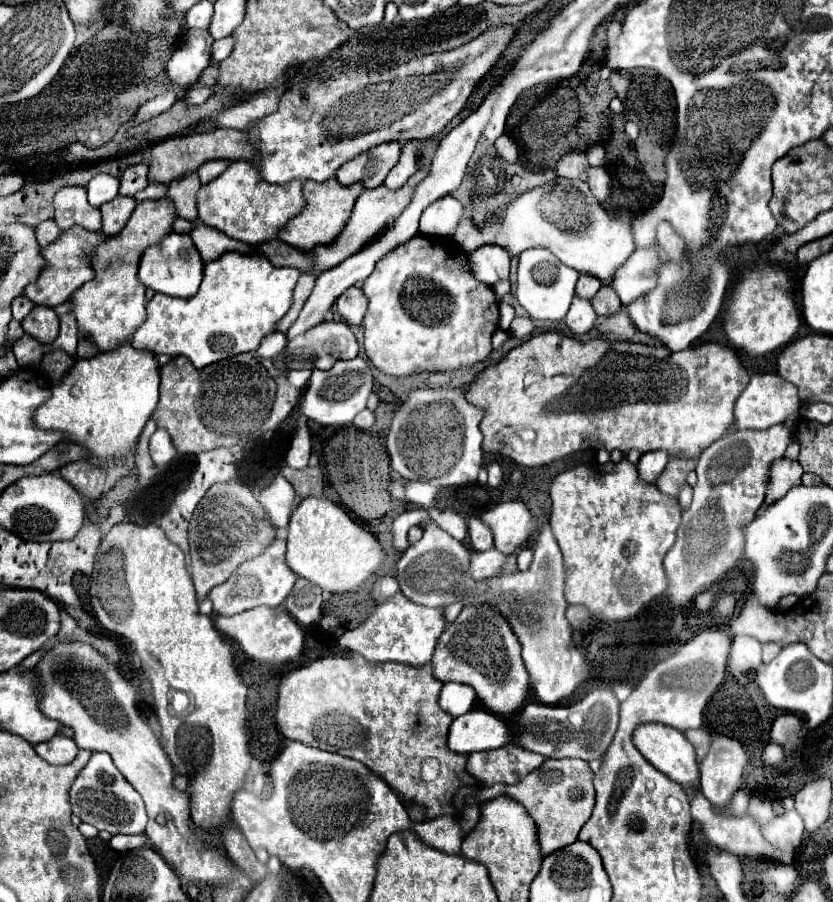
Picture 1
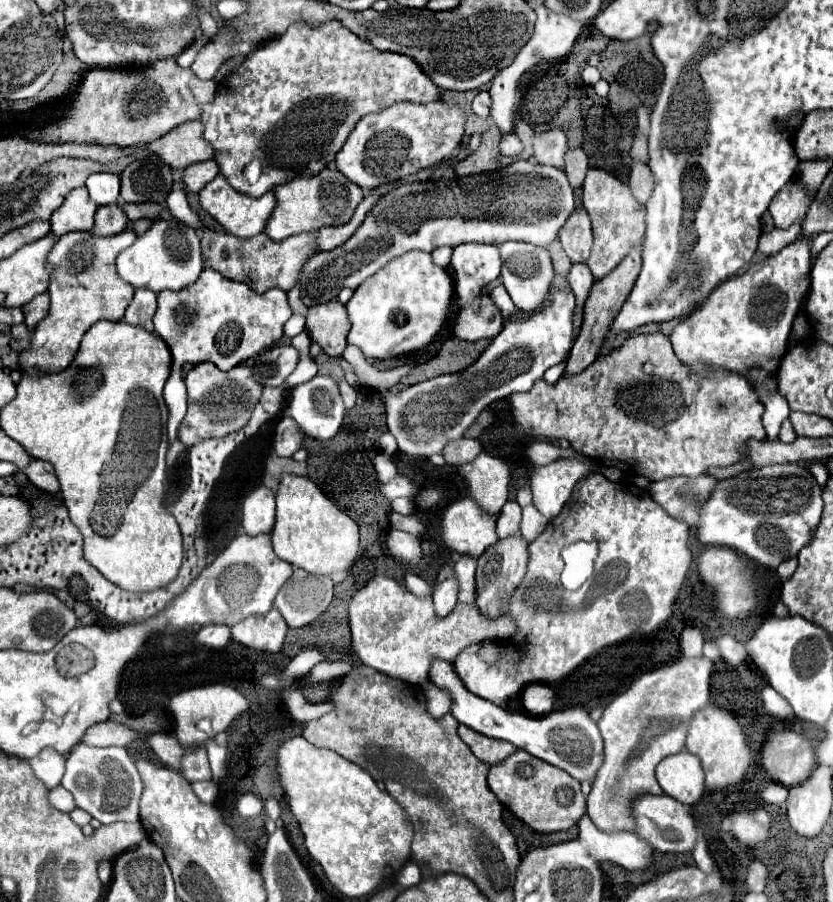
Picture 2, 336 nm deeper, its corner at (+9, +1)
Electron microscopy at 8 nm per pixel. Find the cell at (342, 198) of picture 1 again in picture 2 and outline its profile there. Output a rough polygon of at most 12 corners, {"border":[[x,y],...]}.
{"border":[[333,168],[277,186],[271,240],[345,224],[363,190]]}

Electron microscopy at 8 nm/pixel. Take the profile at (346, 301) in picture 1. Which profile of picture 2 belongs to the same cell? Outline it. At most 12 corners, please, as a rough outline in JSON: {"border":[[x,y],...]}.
{"border":[[339,300],[307,312],[307,330],[325,354],[341,356],[351,328]]}

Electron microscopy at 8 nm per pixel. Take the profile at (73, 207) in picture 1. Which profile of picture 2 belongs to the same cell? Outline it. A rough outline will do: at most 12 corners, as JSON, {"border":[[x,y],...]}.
{"border":[[85,186],[71,190],[51,216],[51,232],[91,230],[97,204]]}

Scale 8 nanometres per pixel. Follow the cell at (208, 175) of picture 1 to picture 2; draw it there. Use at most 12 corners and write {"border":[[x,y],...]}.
{"border":[[215,160],[185,168],[183,182],[199,192],[219,174]]}

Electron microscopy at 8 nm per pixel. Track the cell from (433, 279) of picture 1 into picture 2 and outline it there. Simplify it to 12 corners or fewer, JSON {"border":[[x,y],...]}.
{"border":[[429,252],[393,258],[345,304],[367,358],[423,350],[451,276]]}

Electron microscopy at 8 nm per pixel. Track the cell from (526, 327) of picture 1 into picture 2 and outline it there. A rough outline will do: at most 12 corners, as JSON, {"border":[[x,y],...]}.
{"border":[[489,295],[459,310],[453,334],[461,340],[493,338],[503,316]]}

